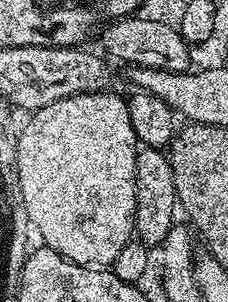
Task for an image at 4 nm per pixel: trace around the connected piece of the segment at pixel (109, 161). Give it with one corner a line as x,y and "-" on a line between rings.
103,91
101,93
81,93
72,95
68,99
56,99
56,103
48,103
48,107
35,109
29,116
30,122
21,126
18,138
18,181
20,191
24,195
24,207
28,211
33,232
42,236
41,244
45,248
56,251
64,259
77,265
91,267
110,267
114,260
123,251
125,245
135,236
134,216
136,215
136,155
140,142
136,131
132,131
132,119
128,119
126,97

